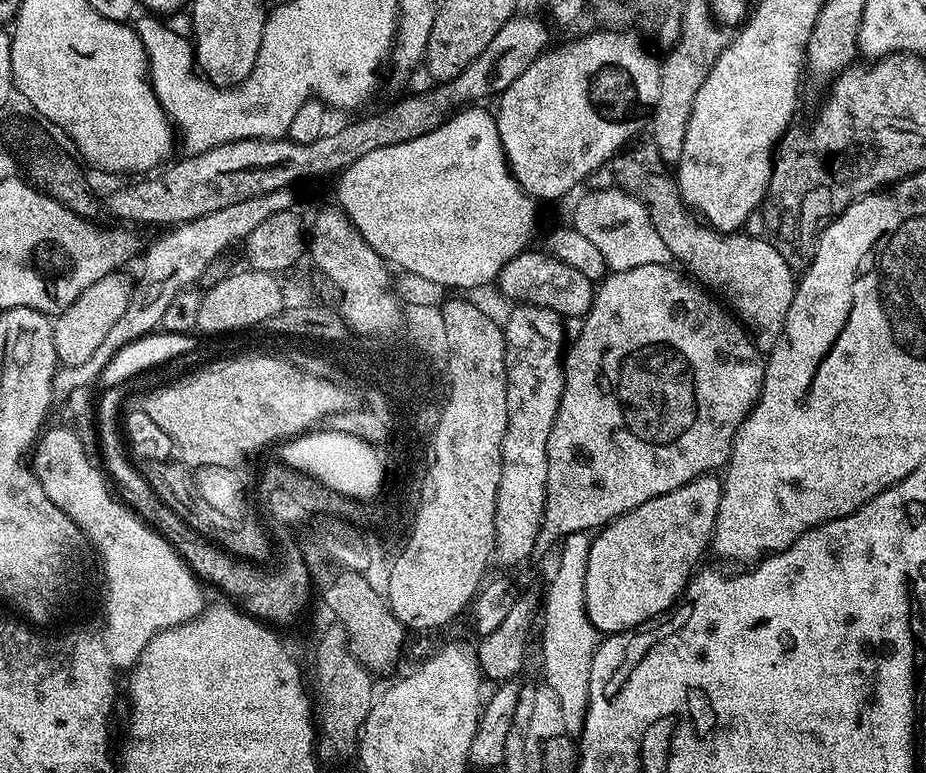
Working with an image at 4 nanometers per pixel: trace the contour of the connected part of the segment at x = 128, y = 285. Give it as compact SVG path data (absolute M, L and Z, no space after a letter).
M111 272L88 286L70 304L66 311L59 313L53 323L54 346L57 361L68 367L81 365L94 354L105 335L123 315L131 300L133 281L124 272Z

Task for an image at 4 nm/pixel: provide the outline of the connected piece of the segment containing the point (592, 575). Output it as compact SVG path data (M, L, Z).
M705 474L694 478L690 482L686 482L686 486L678 486L678 490L670 490L670 494L662 494L658 498L650 498L650 502L642 502L642 506L638 506L634 510L630 510L626 514L622 514L616 520L605 524L591 537L589 546L589 565L586 566L585 576L585 606L589 620L593 626L602 634L617 635L624 634L627 628L636 628L639 624L644 624L647 620L652 620L655 616L660 616L676 599L685 595L689 580L692 579L697 571L700 559L704 556L704 551L709 551L712 543L712 531L716 525L718 518L718 502L720 501L720 490L722 480L719 475Z

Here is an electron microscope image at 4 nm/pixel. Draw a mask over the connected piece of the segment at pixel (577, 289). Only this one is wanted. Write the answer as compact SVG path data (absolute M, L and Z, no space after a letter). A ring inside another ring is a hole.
M543 250L532 251L520 252L513 260L506 262L506 266L502 266L498 277L501 294L506 299L512 300L511 302L537 304L550 309L552 312L559 312L561 317L564 318L569 318L568 316L577 316L577 318L587 316L592 308L593 281L588 280L586 274L574 270L574 266L549 256Z

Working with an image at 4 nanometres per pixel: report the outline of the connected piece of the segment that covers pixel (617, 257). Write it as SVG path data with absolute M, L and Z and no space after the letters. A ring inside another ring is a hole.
M616 186L592 190L582 195L574 206L572 227L601 251L605 267L611 271L634 269L637 266L671 263L666 244L658 235L655 219L635 196Z

